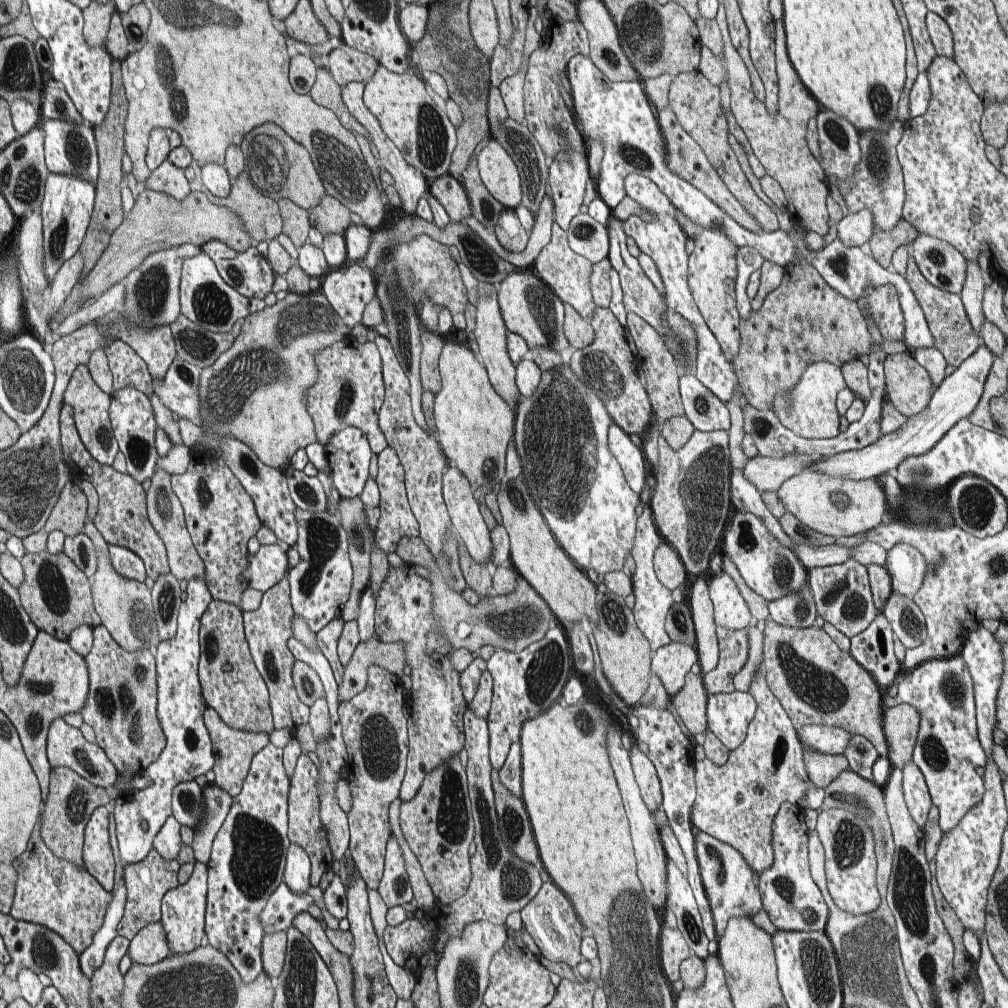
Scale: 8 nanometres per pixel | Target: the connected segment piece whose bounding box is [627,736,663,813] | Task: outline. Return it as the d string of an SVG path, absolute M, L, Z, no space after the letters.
M634 736L627 743L634 776L640 788L644 804L651 813L656 812L663 804L663 791L655 763L652 762L647 753L643 753L638 749Z

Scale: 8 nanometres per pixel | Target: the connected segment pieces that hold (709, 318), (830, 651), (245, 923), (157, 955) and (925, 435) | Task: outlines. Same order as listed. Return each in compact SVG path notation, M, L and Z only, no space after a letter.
M706 227L693 238L691 256L691 290L694 292L695 302L706 319L707 326L718 340L726 360L732 365L732 360L739 353L742 334L738 334L738 310L736 310L736 292L734 292L734 278L738 271L739 246L720 228Z
M769 616L762 625L763 642L763 666L767 671L767 682L776 698L786 708L796 730L804 725L830 726L830 728L842 728L850 736L860 735L872 742L880 757L888 757L888 745L883 731L883 706L882 690L868 674L868 670L862 668L849 651L844 651L826 634L826 631L814 624L811 627L796 628L785 627L774 622Z
M271 742L268 743L259 753L256 753L254 760L251 762L250 772L247 774L246 780L243 782L243 790L238 796L233 797L232 806L226 816L225 821L222 823L220 830L216 833L211 846L211 858L207 864L207 905L205 910L205 933L209 940L210 946L216 947L216 950L227 955L231 963L235 966L239 974L243 976L244 984L250 984L256 980L259 974L263 971L263 936L264 927L262 921L262 912L267 906L267 902L271 898L271 894L279 888L283 883L283 874L286 868L286 857L288 849L291 848L290 839L290 775L287 773L283 749L274 746Z
M161 922L144 926L131 940L131 946L128 949L128 956L132 962L143 965L156 964L169 955L170 946Z
M985 346L978 347L978 350L966 358L950 376L944 377L940 386L933 392L928 406L920 414L908 417L902 428L898 428L892 434L879 436L876 442L860 450L844 451L816 459L811 462L809 468L814 472L822 472L834 478L868 480L878 478L888 472L895 472L898 465L908 456L926 454L959 420L967 419L976 410L978 402L981 401L983 387L986 385L994 357L994 354Z

